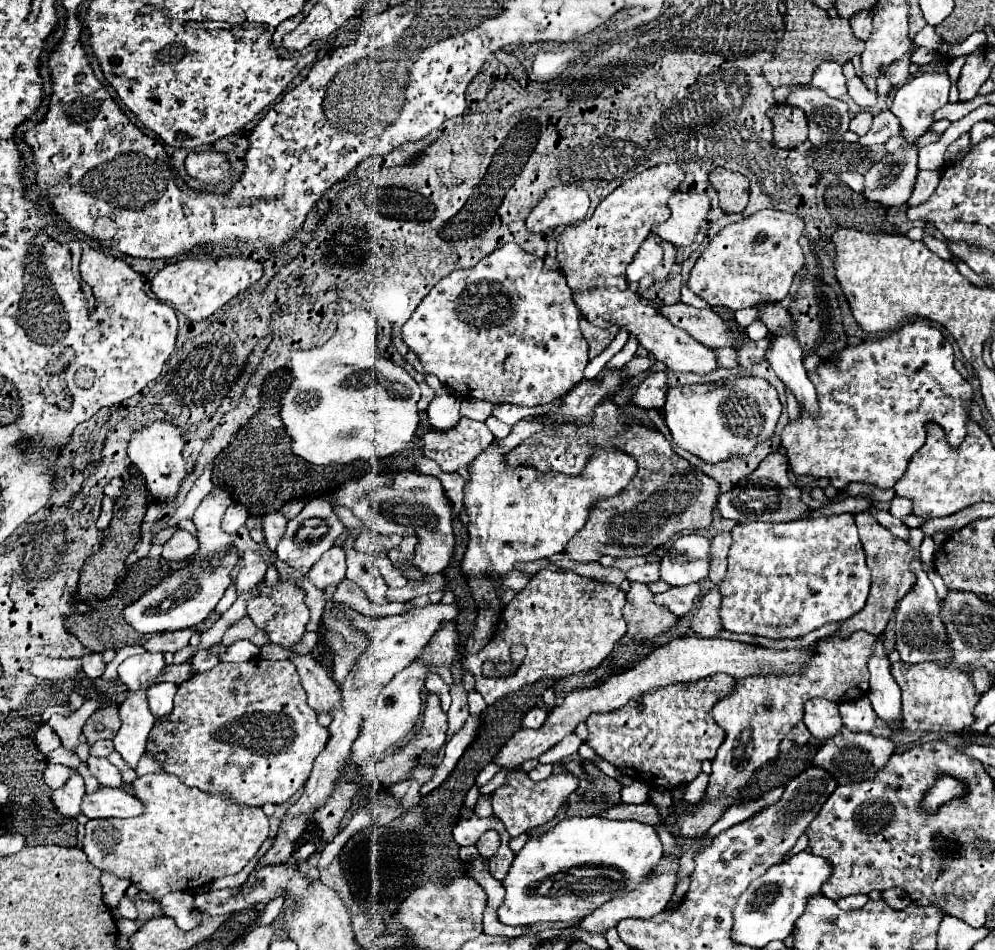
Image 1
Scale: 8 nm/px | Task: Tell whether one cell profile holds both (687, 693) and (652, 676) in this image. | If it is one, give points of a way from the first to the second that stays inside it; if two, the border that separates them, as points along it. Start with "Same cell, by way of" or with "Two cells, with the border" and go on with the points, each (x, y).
Two cells, with the border (626, 706), (634, 697), (640, 696), (645, 692), (650, 692), (669, 684), (696, 682), (707, 676), (721, 673)

